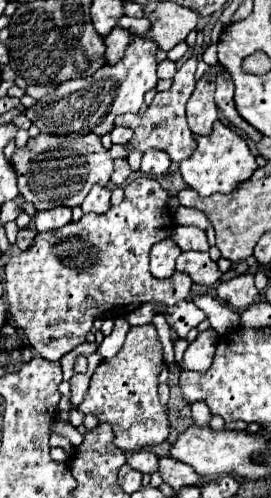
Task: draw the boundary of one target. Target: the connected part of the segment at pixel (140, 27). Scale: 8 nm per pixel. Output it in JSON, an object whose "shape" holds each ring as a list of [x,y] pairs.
{"shape":[[[123,16],[119,20],[119,26],[127,28],[129,32],[133,32],[135,36],[145,36],[149,30],[151,30],[151,24],[147,18],[129,18],[129,16]]]}

